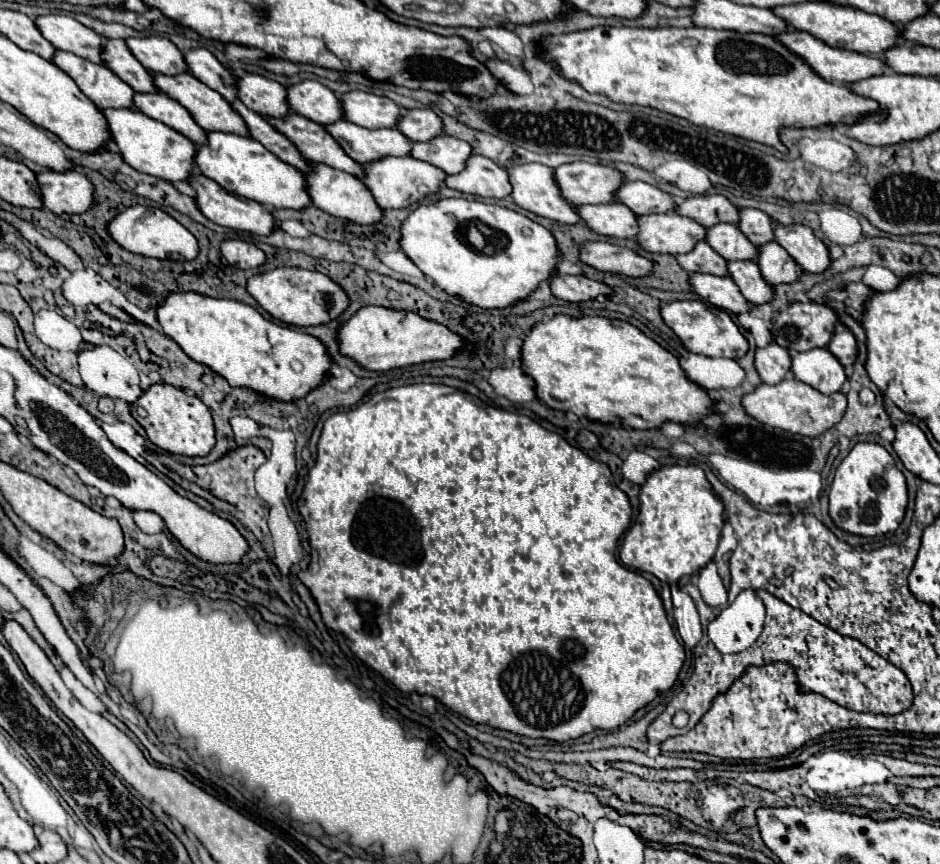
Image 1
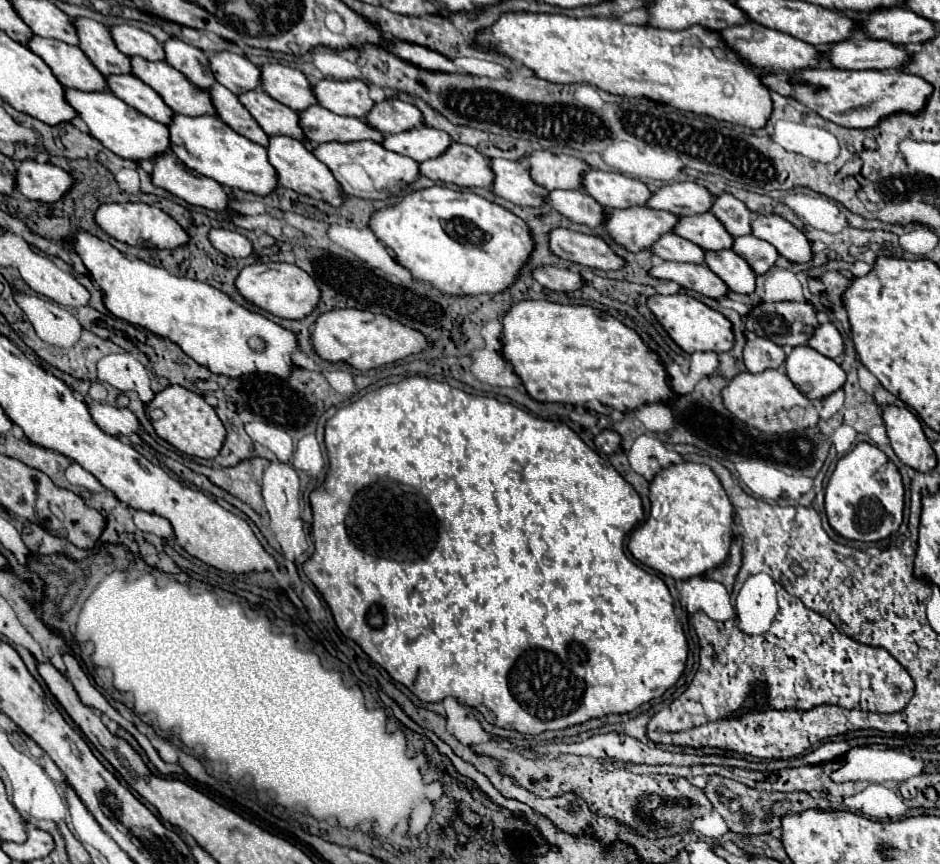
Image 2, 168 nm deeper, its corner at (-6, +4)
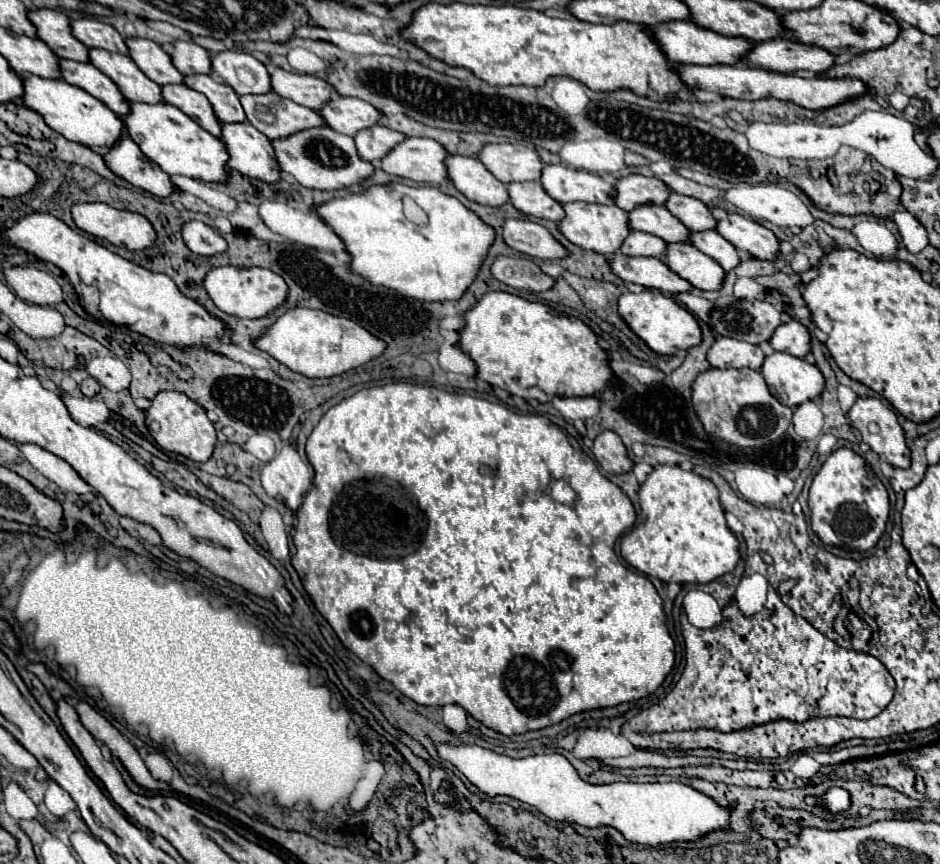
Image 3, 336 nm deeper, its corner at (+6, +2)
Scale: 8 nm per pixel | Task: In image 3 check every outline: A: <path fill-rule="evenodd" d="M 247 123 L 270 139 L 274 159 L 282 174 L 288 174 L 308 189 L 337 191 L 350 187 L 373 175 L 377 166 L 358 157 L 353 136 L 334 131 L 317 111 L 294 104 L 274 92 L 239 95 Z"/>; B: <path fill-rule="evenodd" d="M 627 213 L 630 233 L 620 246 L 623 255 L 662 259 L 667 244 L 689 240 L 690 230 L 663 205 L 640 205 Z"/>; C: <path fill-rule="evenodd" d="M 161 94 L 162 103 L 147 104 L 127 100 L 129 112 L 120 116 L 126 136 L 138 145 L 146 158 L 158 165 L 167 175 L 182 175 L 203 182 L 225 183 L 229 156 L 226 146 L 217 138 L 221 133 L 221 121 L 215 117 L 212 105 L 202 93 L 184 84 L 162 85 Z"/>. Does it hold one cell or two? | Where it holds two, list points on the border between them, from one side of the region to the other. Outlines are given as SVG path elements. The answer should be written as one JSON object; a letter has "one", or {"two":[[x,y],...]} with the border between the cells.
{"A":{"two":[[325,126],[304,128],[292,132],[288,136],[272,138],[270,140]]},"B":{"two":[[630,230],[650,232],[659,236],[667,243]]},"C":{"two":[[163,102],[177,106],[203,128],[216,136]]}}

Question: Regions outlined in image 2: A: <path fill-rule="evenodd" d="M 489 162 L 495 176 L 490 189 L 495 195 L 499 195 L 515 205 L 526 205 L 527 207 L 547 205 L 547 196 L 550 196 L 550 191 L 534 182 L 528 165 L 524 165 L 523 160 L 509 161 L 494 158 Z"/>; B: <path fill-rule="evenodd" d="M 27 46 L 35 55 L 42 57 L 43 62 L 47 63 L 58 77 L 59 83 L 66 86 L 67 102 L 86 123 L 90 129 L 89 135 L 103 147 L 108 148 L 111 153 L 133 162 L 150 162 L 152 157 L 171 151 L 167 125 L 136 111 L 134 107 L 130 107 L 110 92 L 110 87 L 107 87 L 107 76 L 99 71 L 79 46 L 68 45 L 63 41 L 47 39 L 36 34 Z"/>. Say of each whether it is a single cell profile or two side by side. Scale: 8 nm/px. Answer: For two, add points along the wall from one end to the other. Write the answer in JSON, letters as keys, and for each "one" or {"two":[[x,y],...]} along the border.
{"A":"one","B":{"two":[[67,88],[88,91],[109,92]]}}

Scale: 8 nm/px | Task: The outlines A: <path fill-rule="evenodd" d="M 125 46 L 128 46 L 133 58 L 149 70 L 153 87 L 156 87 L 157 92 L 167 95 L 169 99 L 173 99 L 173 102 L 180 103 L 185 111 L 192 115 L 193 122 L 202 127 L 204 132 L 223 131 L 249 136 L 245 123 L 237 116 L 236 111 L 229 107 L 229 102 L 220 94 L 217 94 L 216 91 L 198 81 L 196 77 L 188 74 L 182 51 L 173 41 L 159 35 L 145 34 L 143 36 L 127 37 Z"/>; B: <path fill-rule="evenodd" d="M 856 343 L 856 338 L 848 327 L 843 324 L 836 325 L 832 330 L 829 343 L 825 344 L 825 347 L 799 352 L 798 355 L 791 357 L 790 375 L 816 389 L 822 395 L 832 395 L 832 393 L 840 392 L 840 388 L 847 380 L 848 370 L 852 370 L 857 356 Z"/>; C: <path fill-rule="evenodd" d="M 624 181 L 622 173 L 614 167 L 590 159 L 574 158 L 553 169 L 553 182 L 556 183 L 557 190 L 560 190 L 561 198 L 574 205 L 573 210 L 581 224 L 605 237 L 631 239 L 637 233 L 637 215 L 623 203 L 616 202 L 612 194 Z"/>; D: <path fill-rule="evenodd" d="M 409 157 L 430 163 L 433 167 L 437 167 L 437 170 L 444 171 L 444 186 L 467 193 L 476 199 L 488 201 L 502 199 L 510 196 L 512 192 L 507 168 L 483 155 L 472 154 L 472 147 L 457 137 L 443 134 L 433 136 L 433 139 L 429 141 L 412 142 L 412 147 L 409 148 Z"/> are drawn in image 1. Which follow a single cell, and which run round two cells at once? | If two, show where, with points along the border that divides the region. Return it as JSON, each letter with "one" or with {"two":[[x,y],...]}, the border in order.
{"A":{"two":[[149,71],[155,70],[163,74],[186,72]]},"B":{"two":[[825,347],[836,360],[847,371]]},"C":{"two":[[615,202],[577,203],[574,206]]},"D":{"two":[[471,154],[464,161],[459,171],[445,174]]}}

